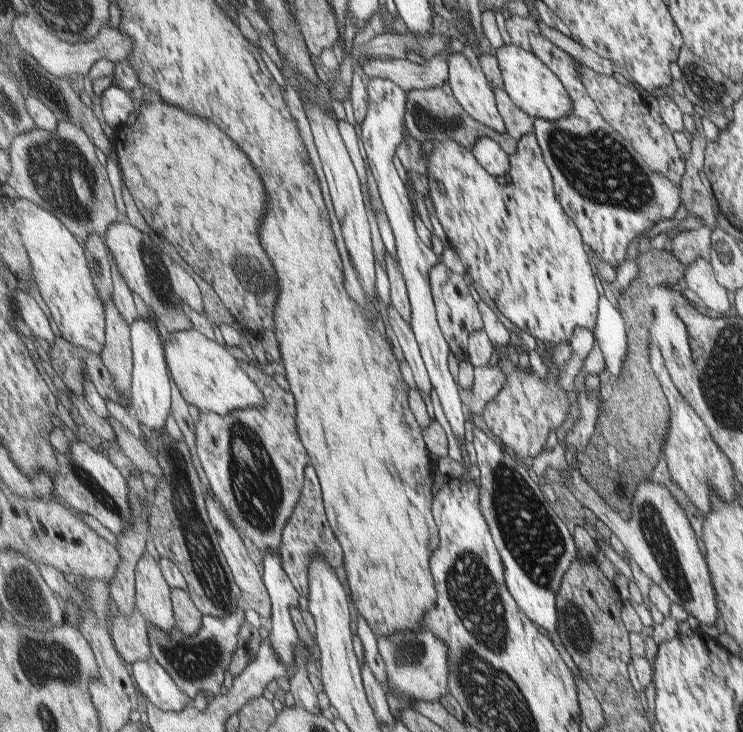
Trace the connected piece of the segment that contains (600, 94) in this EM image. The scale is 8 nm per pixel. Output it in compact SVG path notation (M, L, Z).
M575 61L575 64L577 64L579 80L583 80L584 88L597 103L598 112L602 115L603 120L606 120L607 124L615 129L615 132L630 142L647 168L654 169L661 176L667 177L667 180L673 182L675 186L679 184L679 188L681 188L681 176L685 172L684 154L677 148L674 140L671 140L672 132L667 130L666 126L657 124L649 115L647 108L650 100L632 84L620 85L613 77L597 74L581 62Z

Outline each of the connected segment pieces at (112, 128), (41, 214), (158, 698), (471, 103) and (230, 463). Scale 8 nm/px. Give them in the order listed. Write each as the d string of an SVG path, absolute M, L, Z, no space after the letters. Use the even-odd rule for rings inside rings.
M110 86L101 96L101 107L106 128L114 135L120 127L124 127L129 114L135 110L133 98L127 90Z
M15 197L23 244L31 256L31 266L42 298L56 326L73 346L87 348L102 356L107 346L106 309L87 260L83 243L55 214L33 201Z
M155 657L141 662L137 660L131 671L141 698L147 698L157 708L165 712L183 712L190 703L189 696L175 684L175 680Z
M465 44L460 51L450 53L446 57L448 83L453 98L459 106L475 121L498 133L505 133L505 127L497 112L494 94L487 79L482 73L478 57L473 44Z
M239 361L241 364L241 368L247 371L247 374L250 374L255 381L255 384L261 388L263 391L263 396L265 396L265 404L259 408L246 408L243 410L231 411L227 416L221 416L217 413L207 413L201 412L199 414L199 419L195 423L195 443L196 450L198 454L198 458L202 464L202 468L208 477L208 482L210 483L211 491L223 502L223 506L227 508L227 514L231 516L231 519L234 521L236 528L241 530L245 535L245 538L249 538L253 541L255 546L259 547L263 552L266 551L275 551L280 548L283 544L283 530L287 526L287 522L291 520L293 516L293 512L295 512L295 508L299 506L299 500L301 500L301 496L303 496L303 488L305 488L306 483L306 470L307 464L311 462L309 453L301 440L301 437L298 433L297 428L297 418L298 418L298 410L296 405L296 398L291 390L284 390L275 382L273 379L273 375L270 373L268 376L267 372L263 372L261 368L257 366L257 361Z

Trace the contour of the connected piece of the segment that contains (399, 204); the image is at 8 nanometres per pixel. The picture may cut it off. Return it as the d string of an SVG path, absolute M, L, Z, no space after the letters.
M371 78L371 80L365 81L364 85L367 92L367 108L365 122L362 124L363 148L366 148L366 152L369 154L371 174L377 185L379 198L394 238L395 259L399 264L410 304L411 330L417 342L422 362L427 370L431 388L437 394L443 414L445 414L449 423L449 428L459 442L463 466L465 470L469 470L470 464L468 455L465 453L463 439L463 424L468 415L458 395L459 387L448 370L450 350L441 330L439 330L430 290L429 270L435 268L437 260L431 249L427 248L415 233L413 222L415 213L411 208L410 194L406 184L403 184L395 171L392 162L392 158L395 156L395 148L399 146L403 138L402 125L405 126L405 100L407 100L405 94L407 94L407 91L401 90L397 84L393 84L390 80L383 80L382 78Z

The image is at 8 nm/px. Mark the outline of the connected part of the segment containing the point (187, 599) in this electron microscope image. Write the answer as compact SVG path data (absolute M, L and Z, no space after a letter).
M172 589L172 602L177 628L187 636L197 634L201 630L202 619L205 616L197 608L187 589Z

